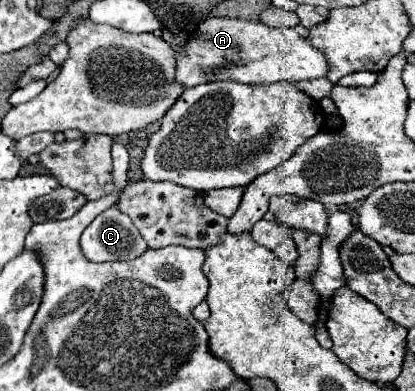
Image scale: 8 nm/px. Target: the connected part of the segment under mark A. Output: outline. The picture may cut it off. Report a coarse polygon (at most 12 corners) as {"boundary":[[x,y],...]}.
{"boundary":[[206,18],[176,52],[176,84],[320,78],[294,28]]}

